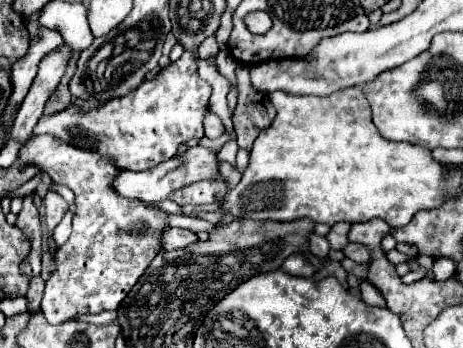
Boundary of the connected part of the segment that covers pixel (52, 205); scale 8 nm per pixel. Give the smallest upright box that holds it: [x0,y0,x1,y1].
[45,189,69,253]

